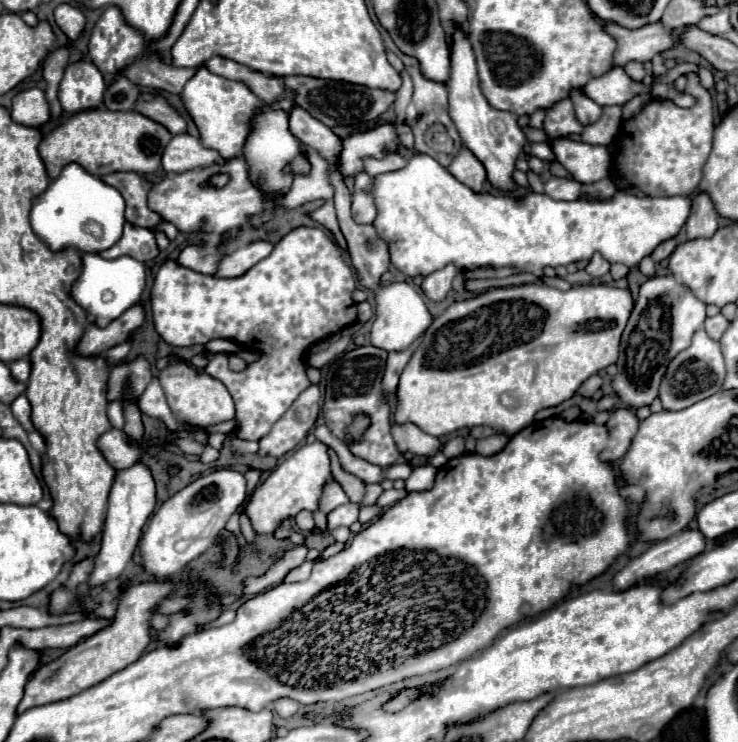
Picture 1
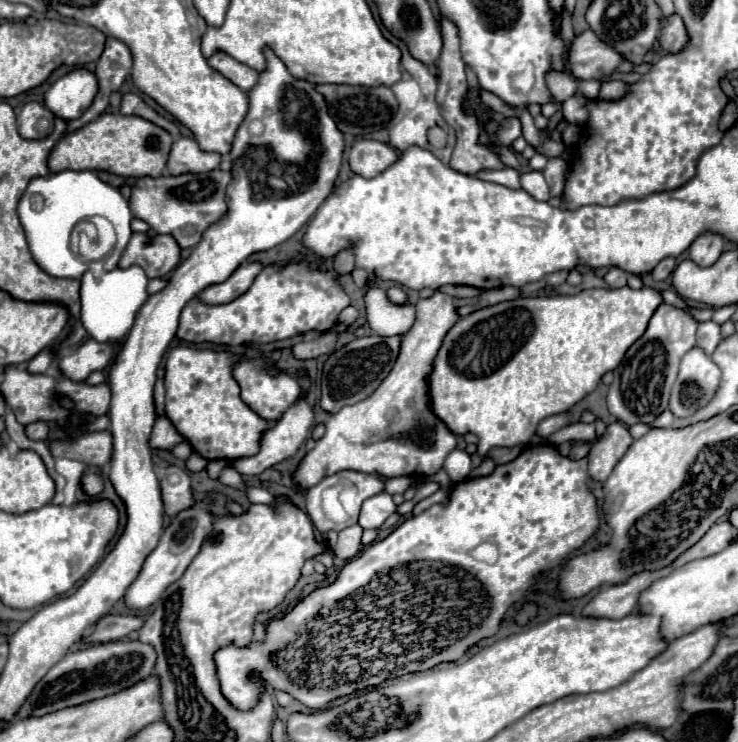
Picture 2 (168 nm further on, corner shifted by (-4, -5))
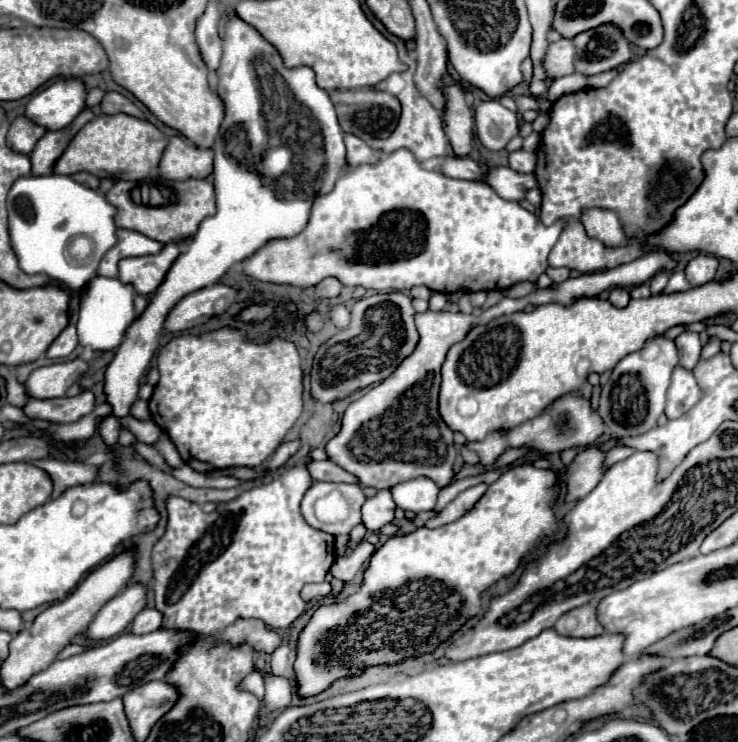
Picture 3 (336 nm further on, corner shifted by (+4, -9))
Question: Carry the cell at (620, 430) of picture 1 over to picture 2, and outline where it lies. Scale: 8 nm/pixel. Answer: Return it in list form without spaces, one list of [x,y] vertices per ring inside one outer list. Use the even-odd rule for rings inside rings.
[[[620,421],[606,427],[604,435],[590,445],[590,457],[588,457],[588,477],[592,481],[606,481],[612,473],[614,465],[622,459],[626,449],[632,445],[632,437],[628,433],[628,427]]]

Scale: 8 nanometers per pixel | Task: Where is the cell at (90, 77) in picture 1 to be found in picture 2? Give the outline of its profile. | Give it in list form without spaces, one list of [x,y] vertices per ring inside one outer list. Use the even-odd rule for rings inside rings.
[[[74,69],[60,77],[46,93],[44,105],[60,119],[78,119],[94,101],[98,93],[96,75],[88,69]]]

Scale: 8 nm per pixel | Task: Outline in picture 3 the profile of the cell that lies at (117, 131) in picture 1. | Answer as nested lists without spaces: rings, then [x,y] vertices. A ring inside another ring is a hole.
[[[118,113],[118,115],[100,115],[86,123],[76,137],[70,141],[66,151],[54,165],[58,175],[74,175],[88,171],[100,179],[108,177],[112,181],[120,179],[142,179],[158,167],[158,161],[168,145],[168,139],[148,121]]]

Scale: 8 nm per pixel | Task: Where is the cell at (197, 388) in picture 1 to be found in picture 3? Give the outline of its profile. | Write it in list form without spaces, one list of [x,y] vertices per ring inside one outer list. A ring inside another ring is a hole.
[[[218,329],[202,337],[174,337],[158,353],[160,381],[150,397],[152,421],[174,441],[180,457],[194,471],[222,467],[258,467],[282,443],[288,429],[296,423],[302,409],[302,367],[292,341],[272,339],[252,343],[238,329]]]

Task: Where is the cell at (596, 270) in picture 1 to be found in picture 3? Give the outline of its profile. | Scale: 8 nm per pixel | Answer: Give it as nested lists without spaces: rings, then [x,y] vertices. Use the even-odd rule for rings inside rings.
[[[612,289],[608,299],[610,299],[610,303],[616,305],[616,307],[626,307],[628,301],[630,301],[630,295],[628,295],[628,289]]]

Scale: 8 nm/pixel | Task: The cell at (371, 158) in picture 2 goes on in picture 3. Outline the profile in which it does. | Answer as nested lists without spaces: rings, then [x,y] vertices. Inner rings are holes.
[[[344,135],[344,143],[346,143],[346,161],[350,167],[364,163],[370,165],[370,161],[378,161],[378,153],[370,149],[362,139],[354,135]]]

